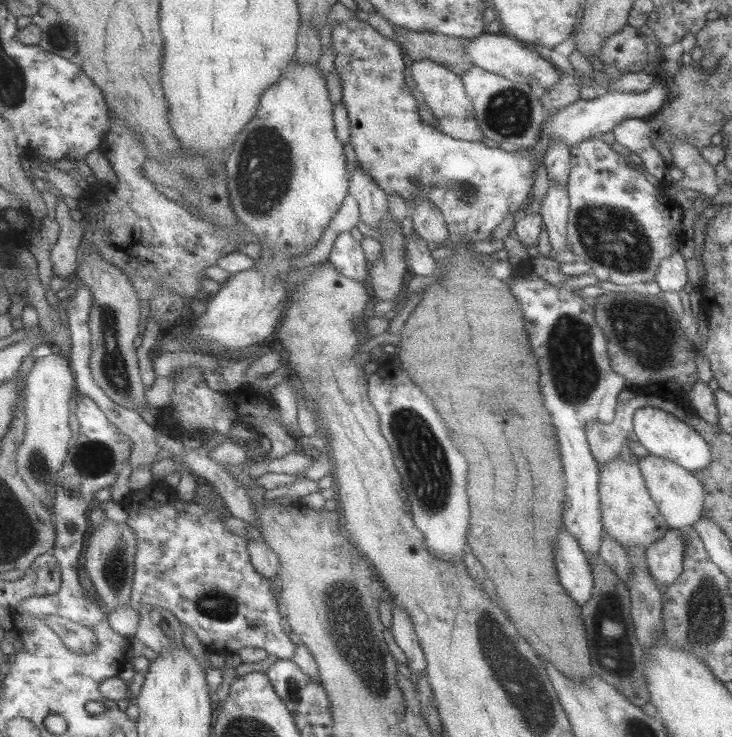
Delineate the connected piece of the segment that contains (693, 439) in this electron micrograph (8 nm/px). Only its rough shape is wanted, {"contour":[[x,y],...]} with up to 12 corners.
{"contour":[[645,406],[632,423],[649,454],[691,473],[711,451],[693,428]]}

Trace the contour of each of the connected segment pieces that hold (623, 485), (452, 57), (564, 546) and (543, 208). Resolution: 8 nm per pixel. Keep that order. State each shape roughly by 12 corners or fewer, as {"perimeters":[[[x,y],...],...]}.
{"perimeters":[[[636,463],[599,466],[602,530],[625,550],[668,531]],[[394,26],[411,62],[432,60],[460,76],[473,66],[455,37]],[[563,527],[555,544],[558,582],[580,607],[589,600],[592,572]],[[550,184],[538,213],[555,254],[566,240],[568,194]]]}

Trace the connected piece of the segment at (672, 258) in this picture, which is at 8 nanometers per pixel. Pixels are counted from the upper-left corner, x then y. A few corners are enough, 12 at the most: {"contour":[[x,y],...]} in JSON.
{"contour":[[678,251],[659,263],[653,281],[661,292],[688,289]]}

